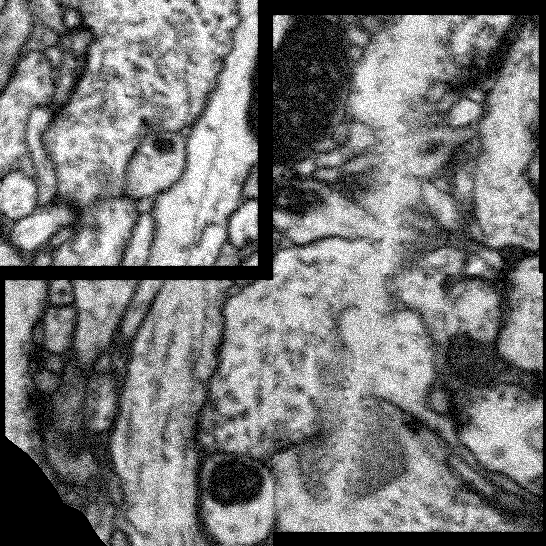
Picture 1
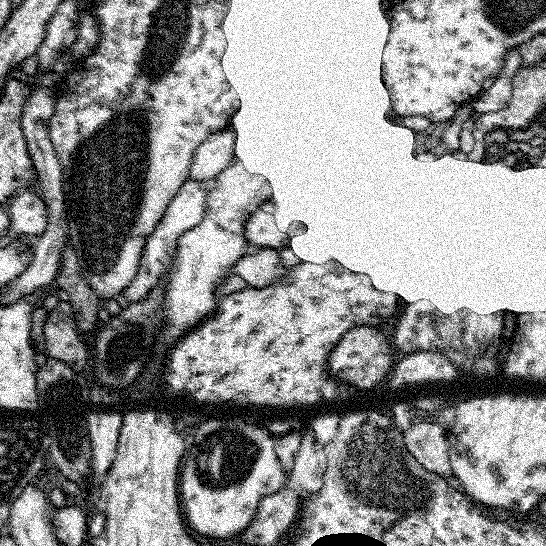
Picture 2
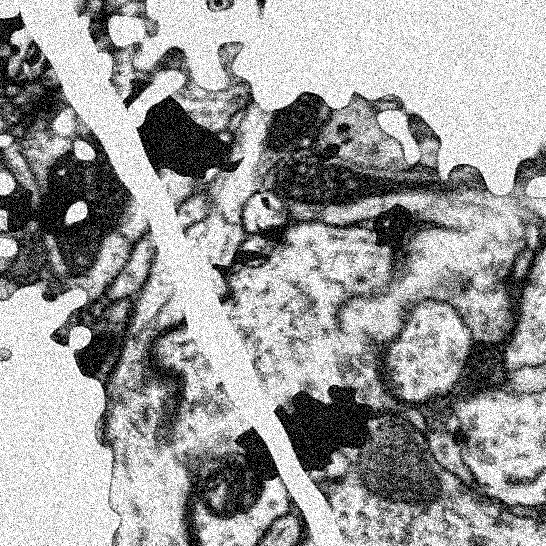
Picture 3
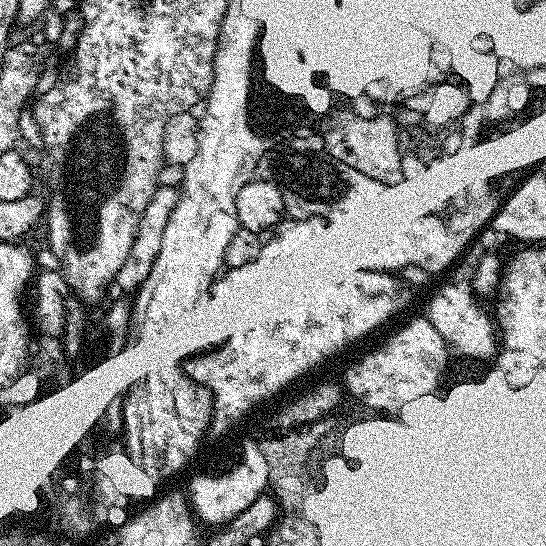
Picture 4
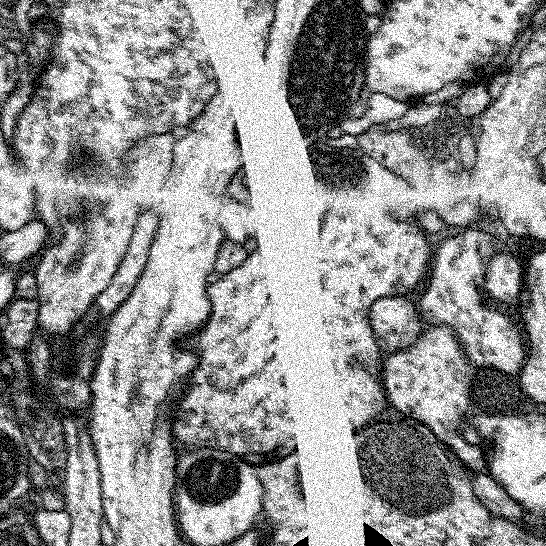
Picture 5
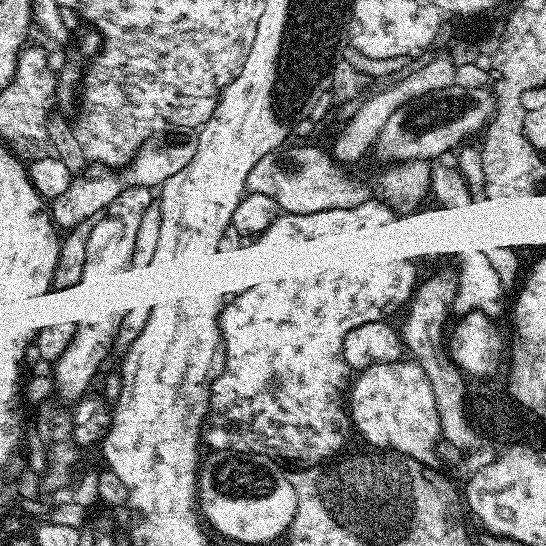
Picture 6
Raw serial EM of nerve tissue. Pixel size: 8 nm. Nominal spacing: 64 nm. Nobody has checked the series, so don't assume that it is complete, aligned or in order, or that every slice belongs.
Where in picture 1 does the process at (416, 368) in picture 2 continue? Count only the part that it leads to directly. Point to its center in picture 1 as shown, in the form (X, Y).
(392, 358)

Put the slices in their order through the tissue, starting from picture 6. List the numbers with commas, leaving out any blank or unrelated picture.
6, 1, 5, 4, 3, 2

